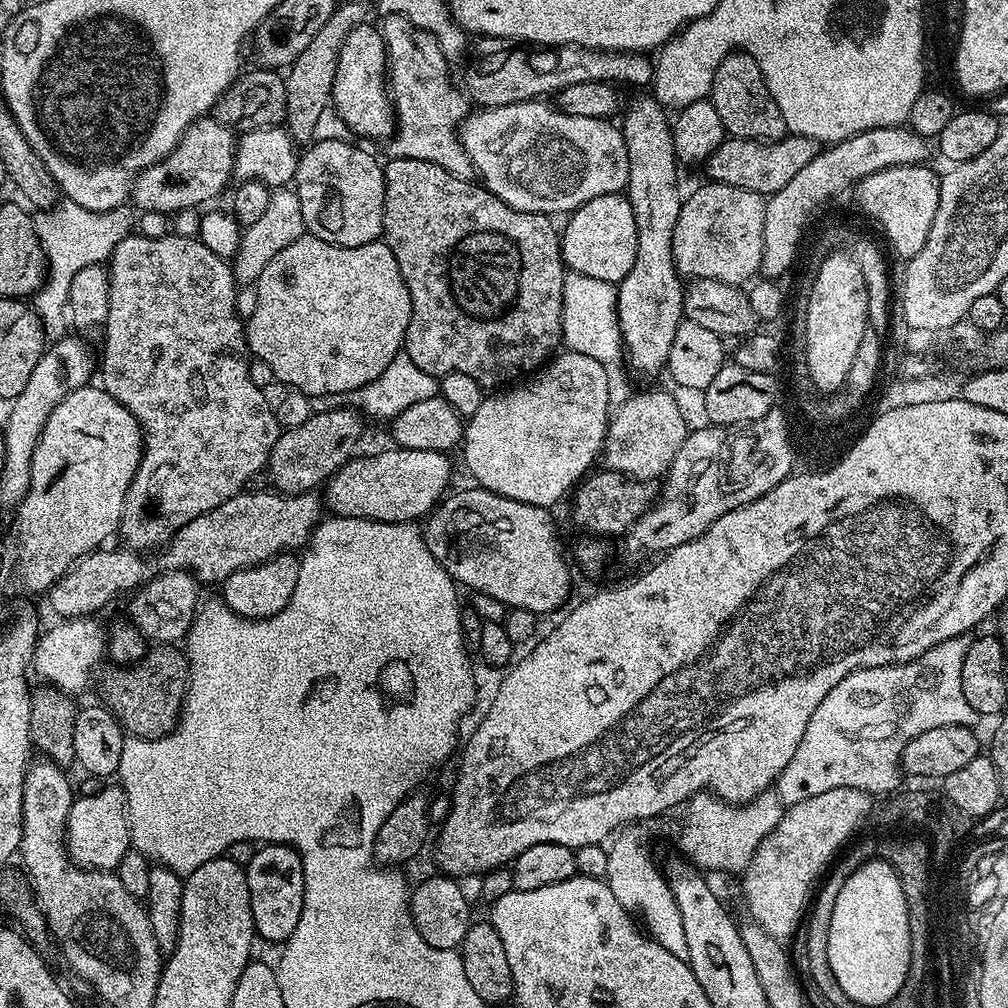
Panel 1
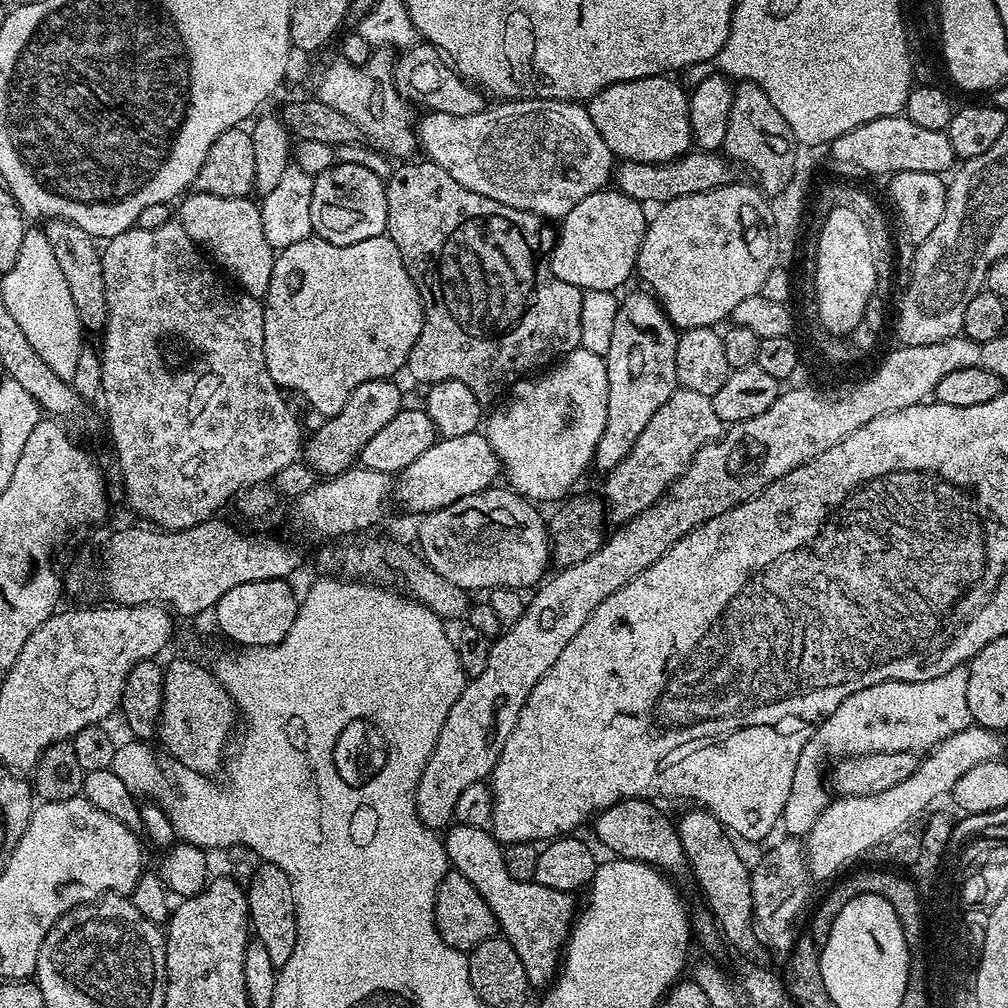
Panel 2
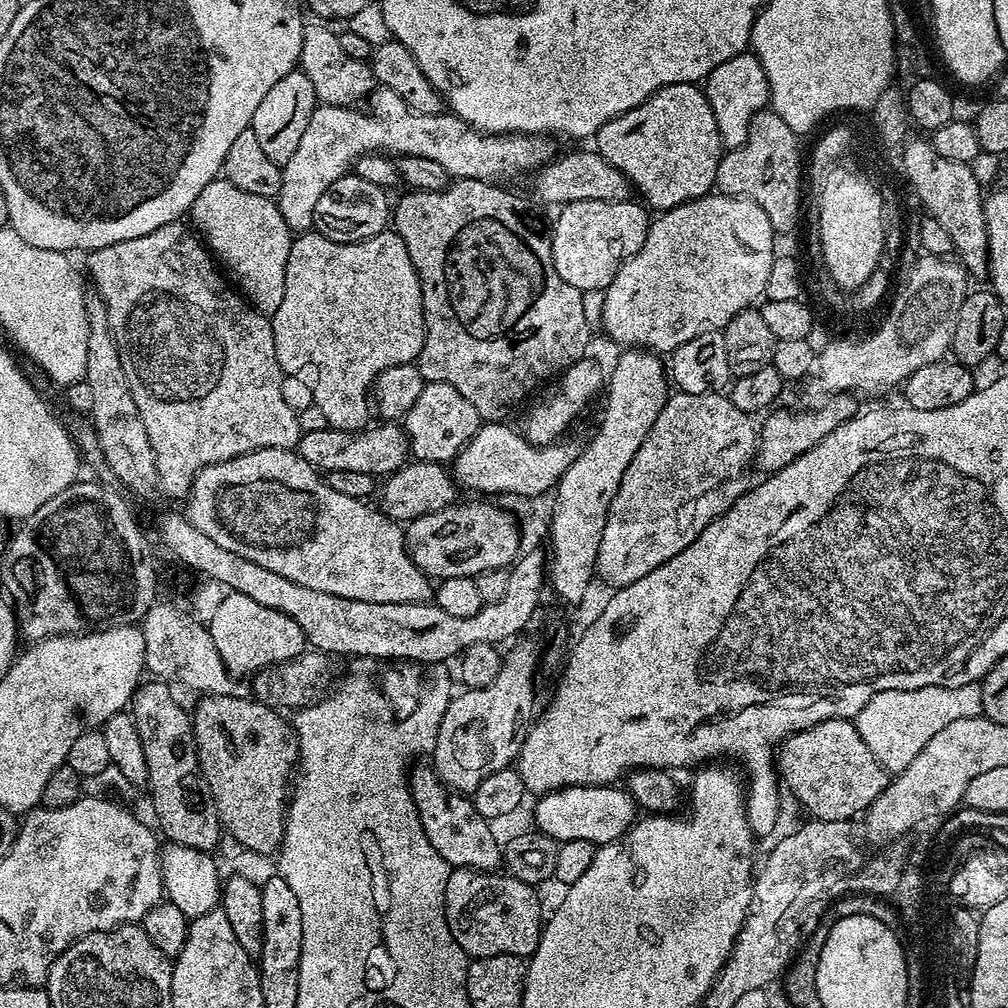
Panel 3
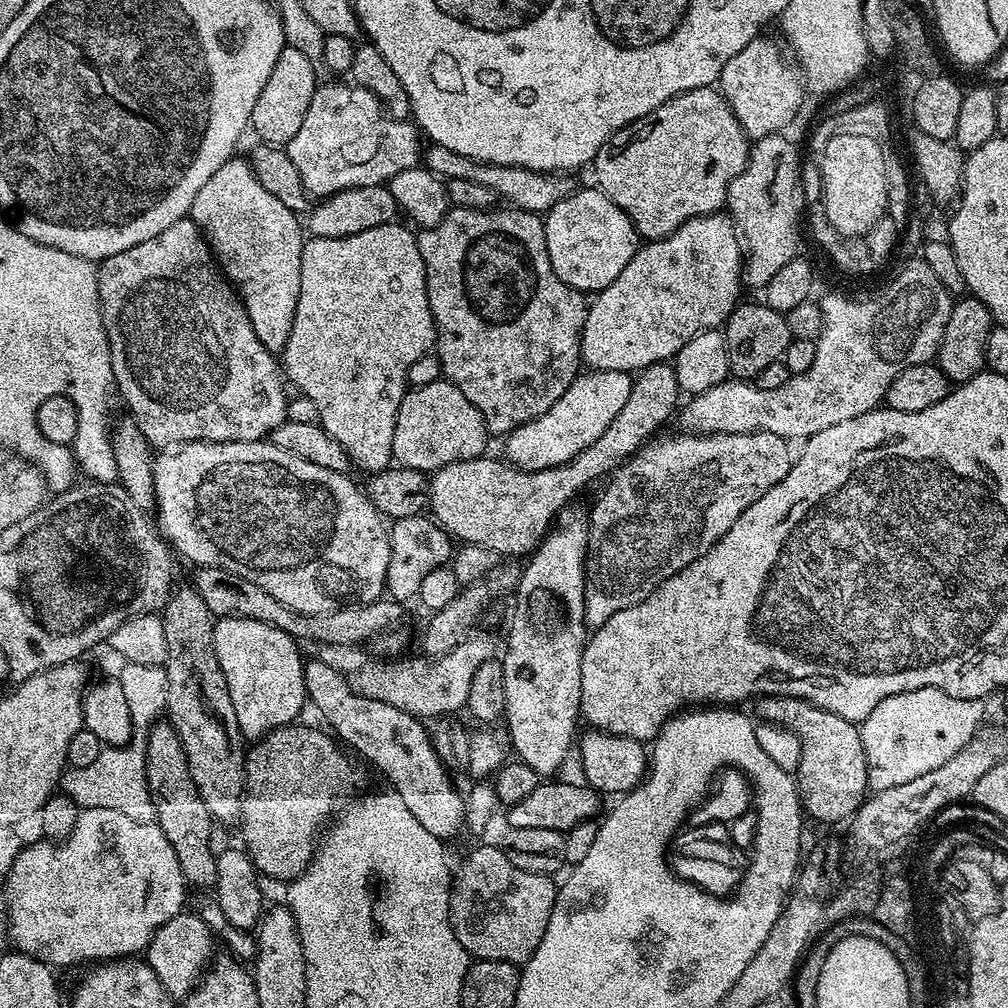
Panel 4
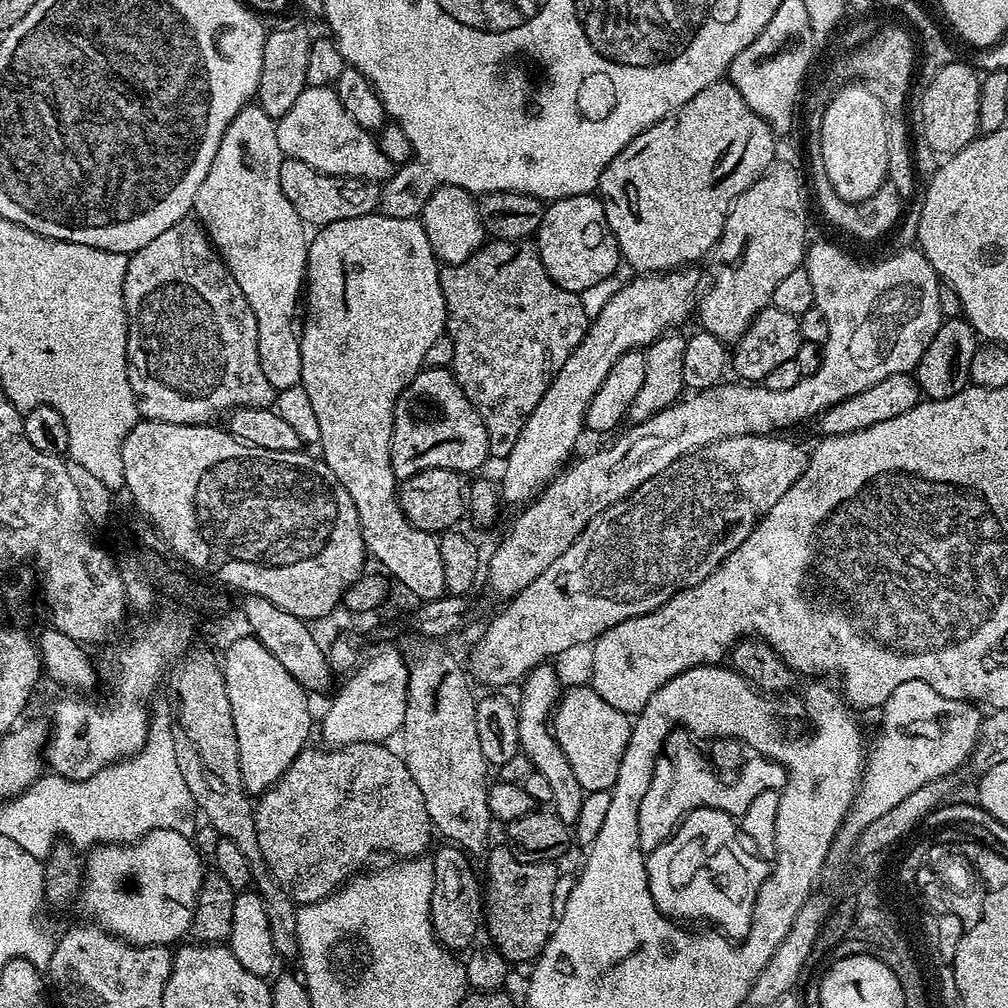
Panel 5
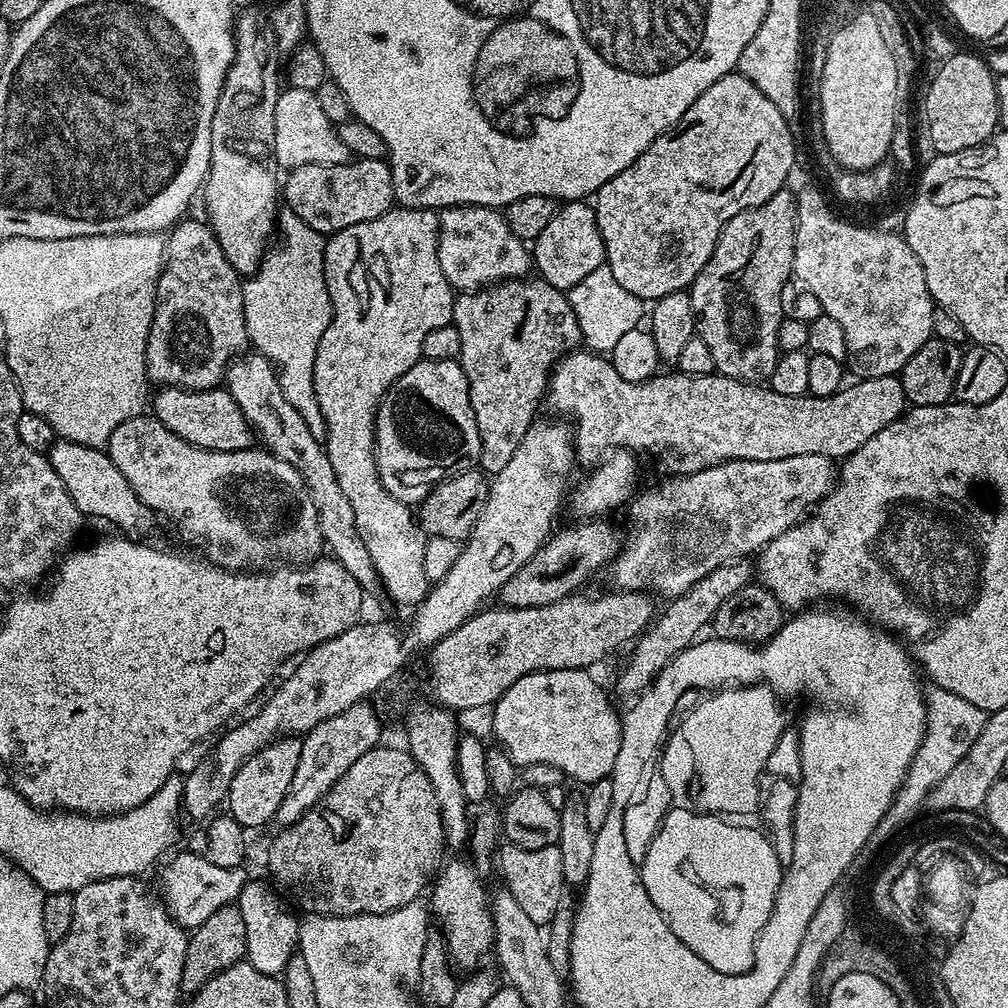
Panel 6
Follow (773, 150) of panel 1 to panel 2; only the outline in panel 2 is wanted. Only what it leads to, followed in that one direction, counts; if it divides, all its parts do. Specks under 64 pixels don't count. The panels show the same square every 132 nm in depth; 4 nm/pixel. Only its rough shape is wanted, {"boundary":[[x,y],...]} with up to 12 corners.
{"boundary":[[719,151],[617,163],[614,188],[645,206],[737,179]]}

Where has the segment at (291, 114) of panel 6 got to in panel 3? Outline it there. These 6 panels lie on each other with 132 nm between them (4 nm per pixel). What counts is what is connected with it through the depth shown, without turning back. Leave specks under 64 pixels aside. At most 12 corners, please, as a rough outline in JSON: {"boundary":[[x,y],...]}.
{"boundary":[[320,104],[274,198],[293,233],[368,153],[434,158],[449,177],[535,174],[551,135],[489,134],[412,111]]}

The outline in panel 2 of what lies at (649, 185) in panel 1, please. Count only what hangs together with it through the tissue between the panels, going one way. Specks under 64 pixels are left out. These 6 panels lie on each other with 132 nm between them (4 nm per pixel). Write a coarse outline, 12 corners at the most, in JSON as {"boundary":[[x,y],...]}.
{"boundary":[[648,290],[620,300],[594,457],[630,454],[678,387],[676,325]]}

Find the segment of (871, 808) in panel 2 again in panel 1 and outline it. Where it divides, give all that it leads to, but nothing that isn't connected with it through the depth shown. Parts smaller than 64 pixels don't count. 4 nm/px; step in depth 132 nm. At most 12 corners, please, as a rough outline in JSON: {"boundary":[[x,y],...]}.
{"boundary":[[869,793],[791,805],[742,873],[751,923],[791,937]]}

